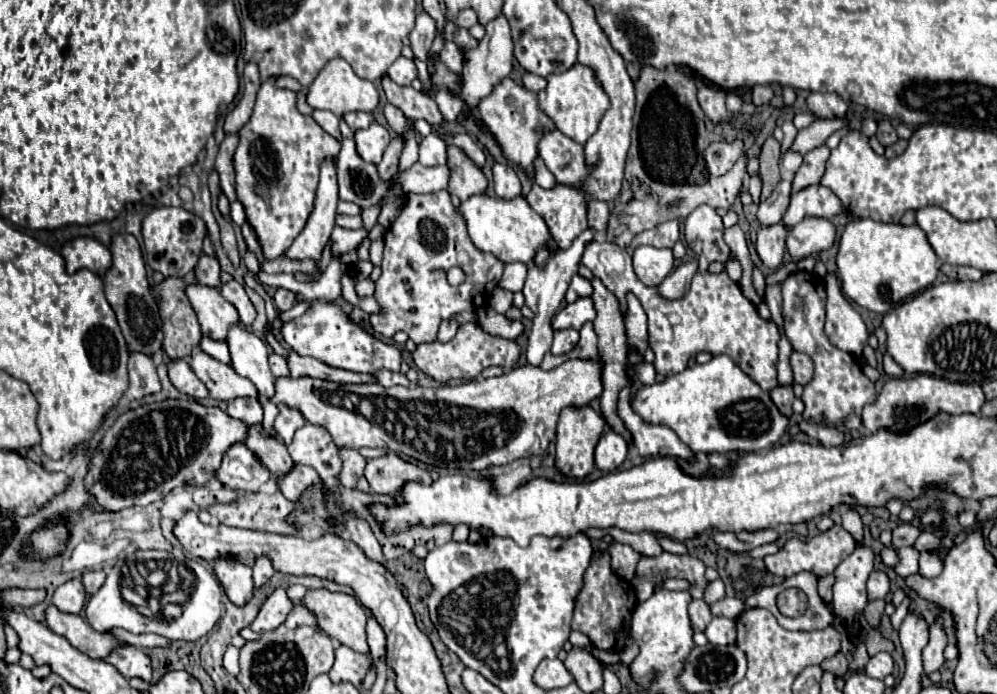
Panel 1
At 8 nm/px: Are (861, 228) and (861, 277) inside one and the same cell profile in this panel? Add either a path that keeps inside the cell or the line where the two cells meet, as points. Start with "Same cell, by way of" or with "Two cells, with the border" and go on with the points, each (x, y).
Same cell, by way of (871, 266)

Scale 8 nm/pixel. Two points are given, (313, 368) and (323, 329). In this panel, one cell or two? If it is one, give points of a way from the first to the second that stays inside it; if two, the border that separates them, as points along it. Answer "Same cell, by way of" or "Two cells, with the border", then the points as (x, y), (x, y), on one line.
Two cells, with the border (290, 352), (295, 352), (297, 355), (301, 355), (301, 357), (314, 357), (325, 365), (329, 365), (329, 367), (346, 369), (355, 373), (375, 374)

